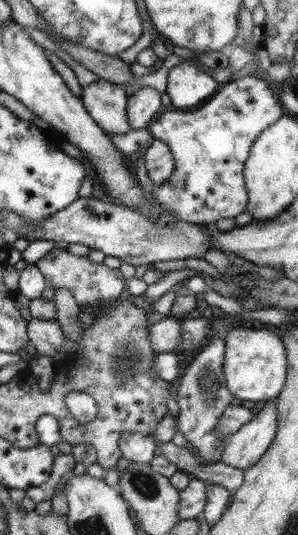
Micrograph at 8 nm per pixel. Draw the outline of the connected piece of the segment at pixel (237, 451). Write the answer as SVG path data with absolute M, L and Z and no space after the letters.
M276 399L264 401L264 407L256 413L256 417L253 417L247 424L244 424L236 433L230 435L221 456L221 462L224 465L229 465L242 471L259 461L263 453L270 447L272 441L275 440L276 429L279 427L278 417L276 417L275 412L276 402Z

